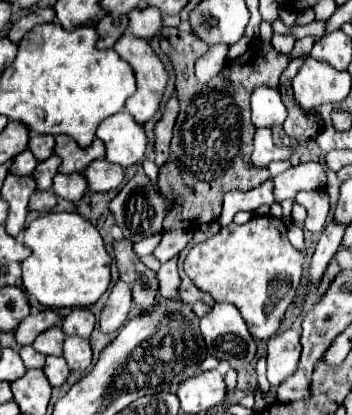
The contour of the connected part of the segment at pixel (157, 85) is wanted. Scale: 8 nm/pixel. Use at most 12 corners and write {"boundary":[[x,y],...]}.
{"boundary":[[129,31],[113,47],[137,77],[127,109],[137,123],[159,111],[169,73],[151,43]]}

